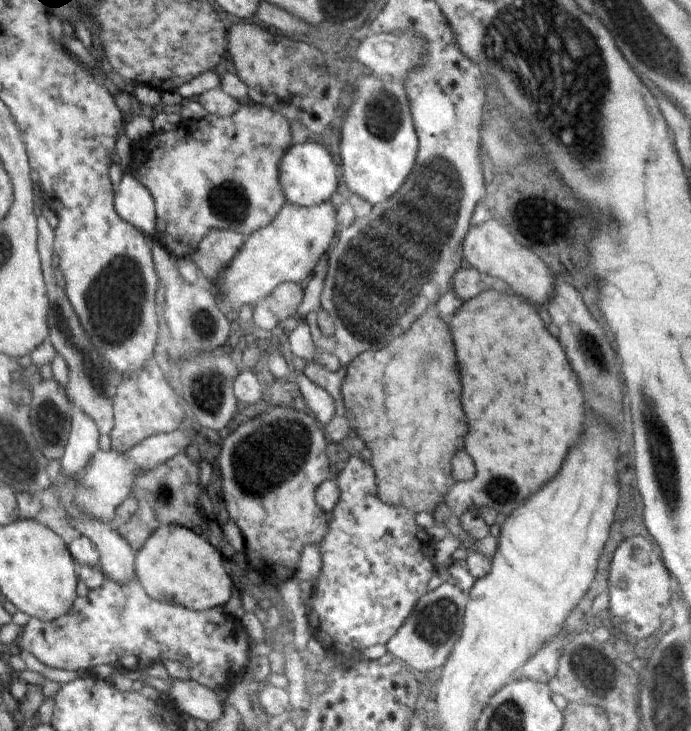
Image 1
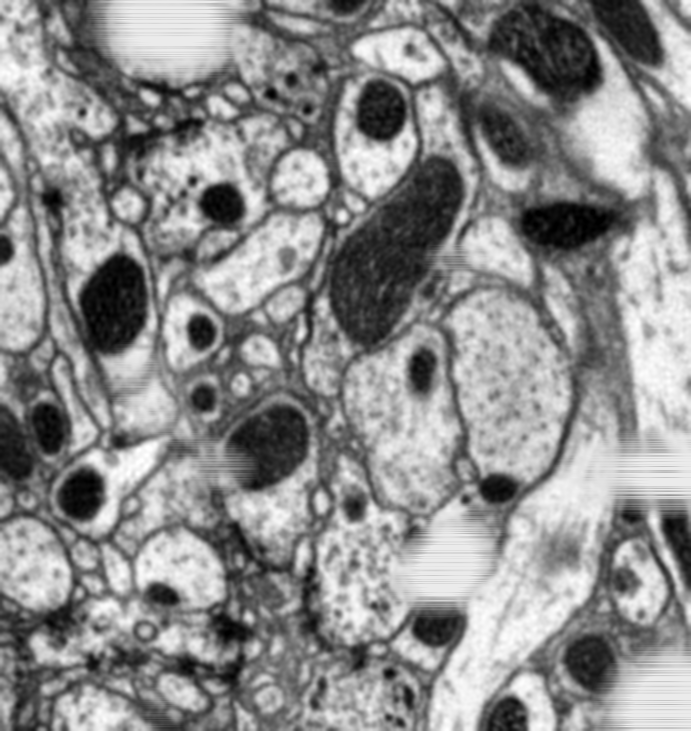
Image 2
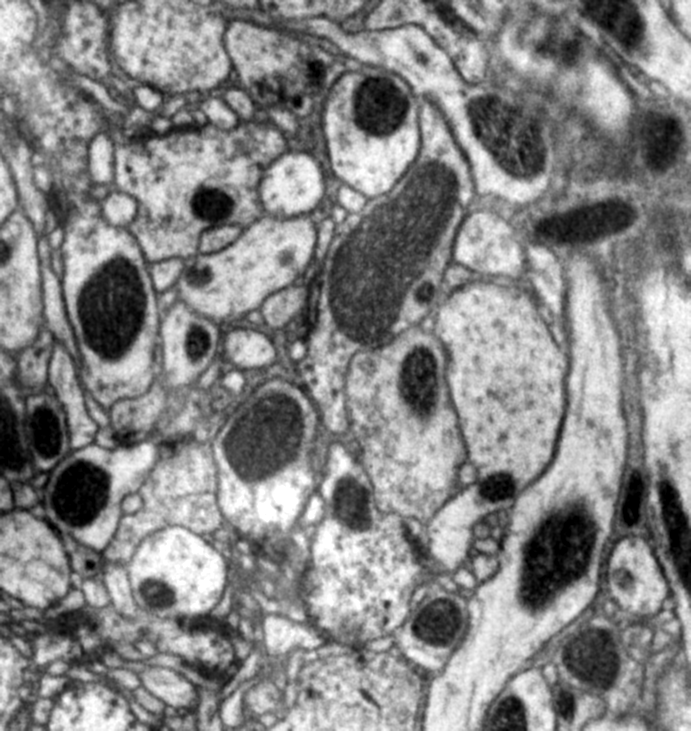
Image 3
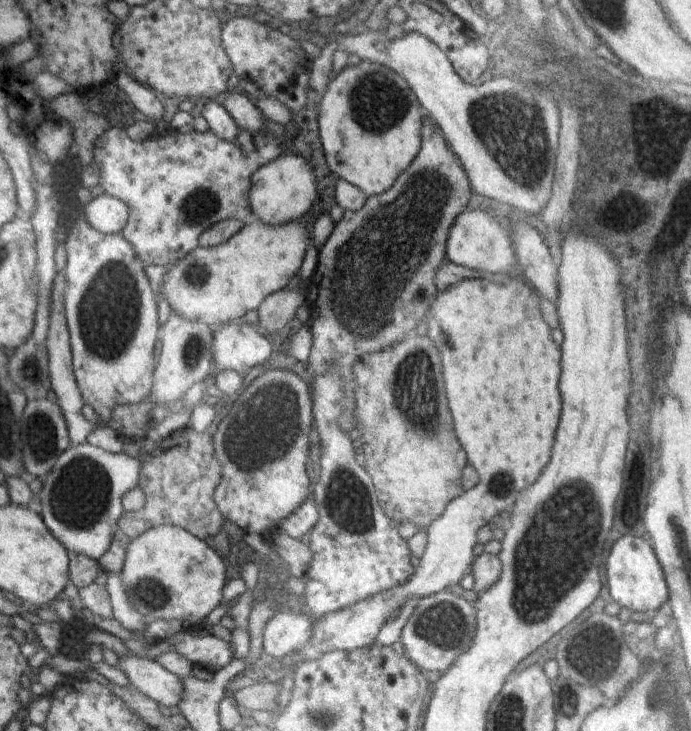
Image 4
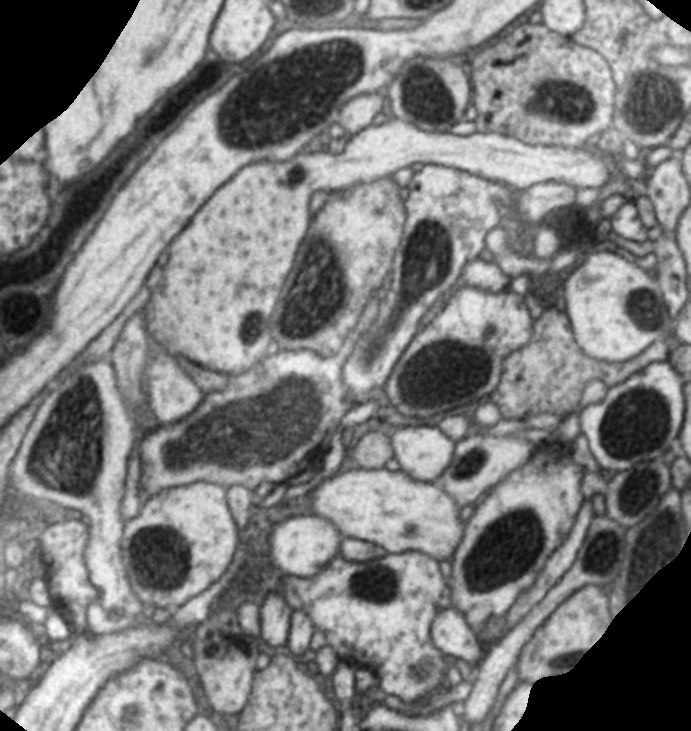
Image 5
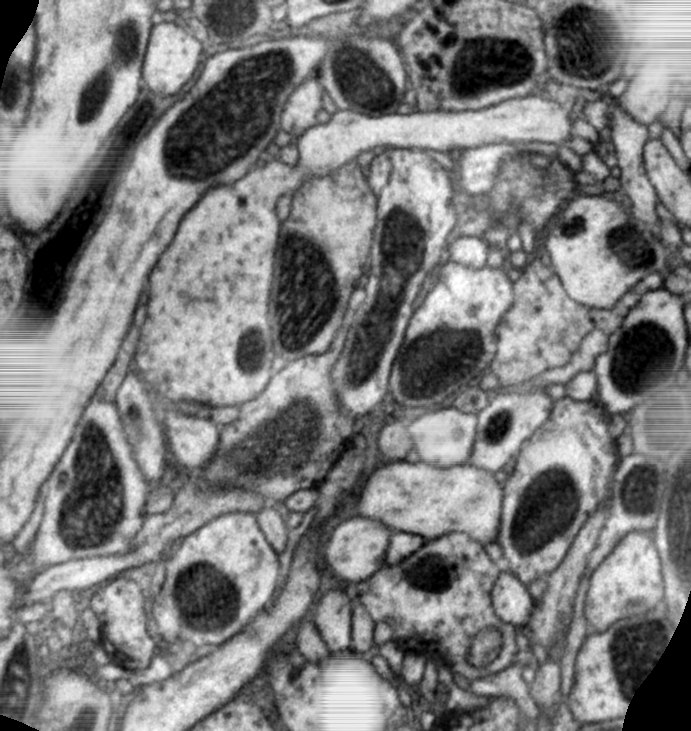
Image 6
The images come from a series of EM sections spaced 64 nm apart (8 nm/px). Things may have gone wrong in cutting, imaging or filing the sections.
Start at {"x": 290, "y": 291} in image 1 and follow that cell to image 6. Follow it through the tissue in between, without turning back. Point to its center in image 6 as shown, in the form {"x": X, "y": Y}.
{"x": 395, "y": 441}

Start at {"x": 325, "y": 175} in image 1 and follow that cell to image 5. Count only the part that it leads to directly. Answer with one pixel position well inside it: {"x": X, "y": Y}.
{"x": 302, "y": 545}

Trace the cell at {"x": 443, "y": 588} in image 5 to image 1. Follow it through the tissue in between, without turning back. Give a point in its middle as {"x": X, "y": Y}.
{"x": 217, "y": 173}

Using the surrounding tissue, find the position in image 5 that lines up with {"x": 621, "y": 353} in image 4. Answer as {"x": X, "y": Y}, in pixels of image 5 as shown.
{"x": 119, "y": 208}

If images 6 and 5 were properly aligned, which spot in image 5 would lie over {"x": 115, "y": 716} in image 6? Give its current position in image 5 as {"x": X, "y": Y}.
{"x": 44, "y": 658}

